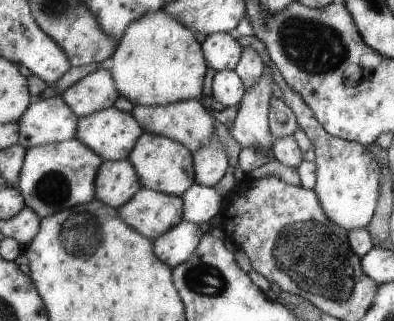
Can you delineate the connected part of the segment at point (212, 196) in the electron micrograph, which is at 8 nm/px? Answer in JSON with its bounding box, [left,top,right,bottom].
[179,183,223,224]

